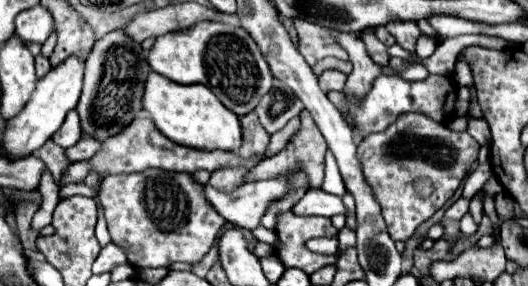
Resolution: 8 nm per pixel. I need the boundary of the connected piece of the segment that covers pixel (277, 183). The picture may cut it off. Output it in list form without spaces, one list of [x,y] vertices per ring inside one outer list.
[[[295,166],[293,170],[289,170],[287,174],[283,176],[277,176],[273,180],[257,180],[257,182],[247,182],[243,184],[237,192],[231,192],[231,194],[225,194],[225,192],[217,192],[213,190],[211,186],[205,188],[205,194],[209,198],[209,202],[213,204],[213,208],[217,208],[217,212],[233,226],[241,226],[241,228],[257,228],[261,224],[261,218],[263,214],[269,210],[269,206],[275,202],[275,200],[281,200],[283,196],[295,192],[297,188],[303,188],[305,192],[311,190],[311,184],[309,184],[309,178],[305,174],[305,170],[301,166]]]

